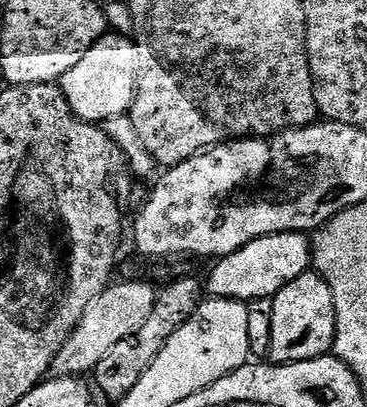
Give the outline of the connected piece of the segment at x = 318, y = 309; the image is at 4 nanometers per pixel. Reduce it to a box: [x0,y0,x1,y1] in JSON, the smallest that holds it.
[269,270,337,364]

